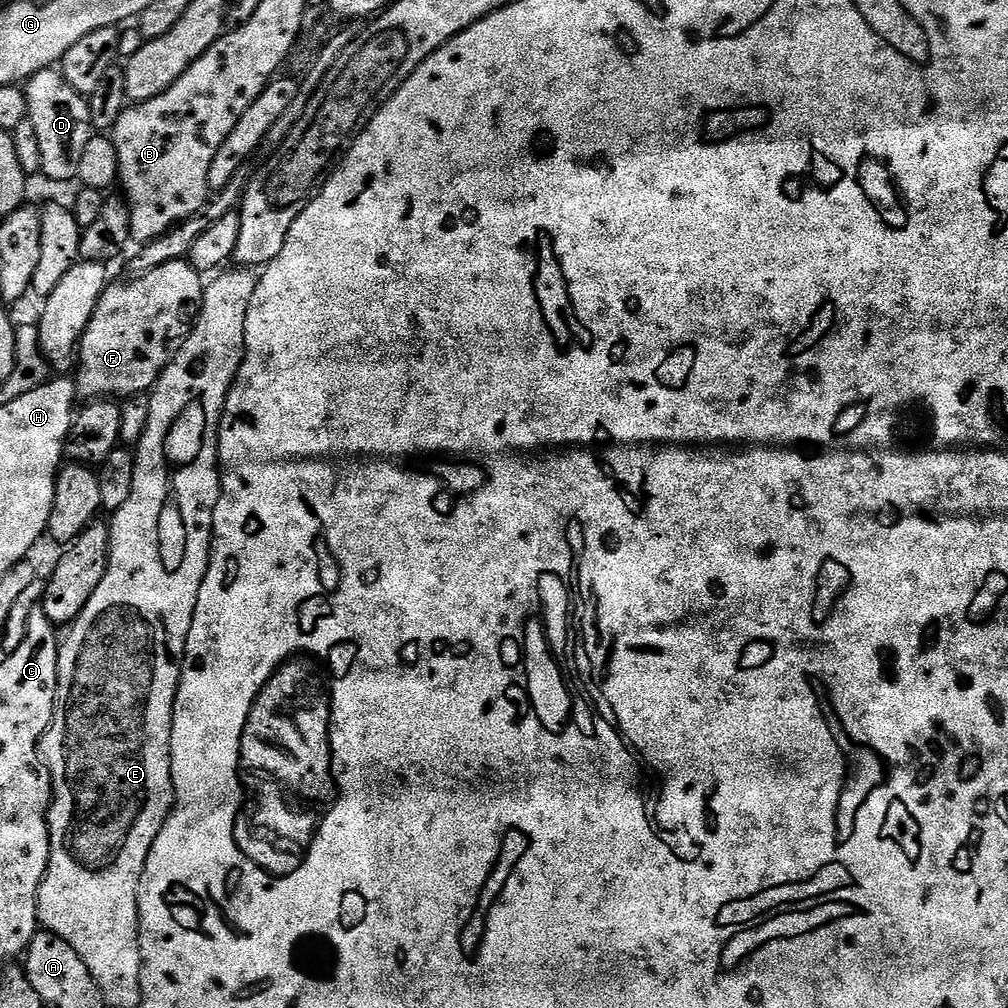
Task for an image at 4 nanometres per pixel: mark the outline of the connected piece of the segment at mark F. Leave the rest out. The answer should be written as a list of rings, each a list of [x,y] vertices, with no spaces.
[[[187,259],[171,260],[149,272],[131,277],[125,284],[109,283],[98,298],[98,306],[86,326],[78,345],[80,369],[74,373],[76,391],[84,398],[136,398],[156,387],[156,382],[164,371],[166,355],[164,347],[168,335],[184,320],[188,311],[199,309],[204,298],[205,281],[201,273]]]

